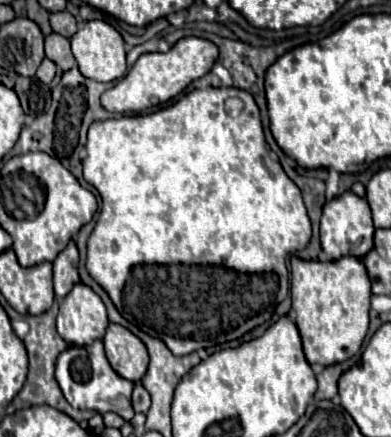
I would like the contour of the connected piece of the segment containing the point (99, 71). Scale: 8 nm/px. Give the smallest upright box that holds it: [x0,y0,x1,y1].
[70,20,126,82]

